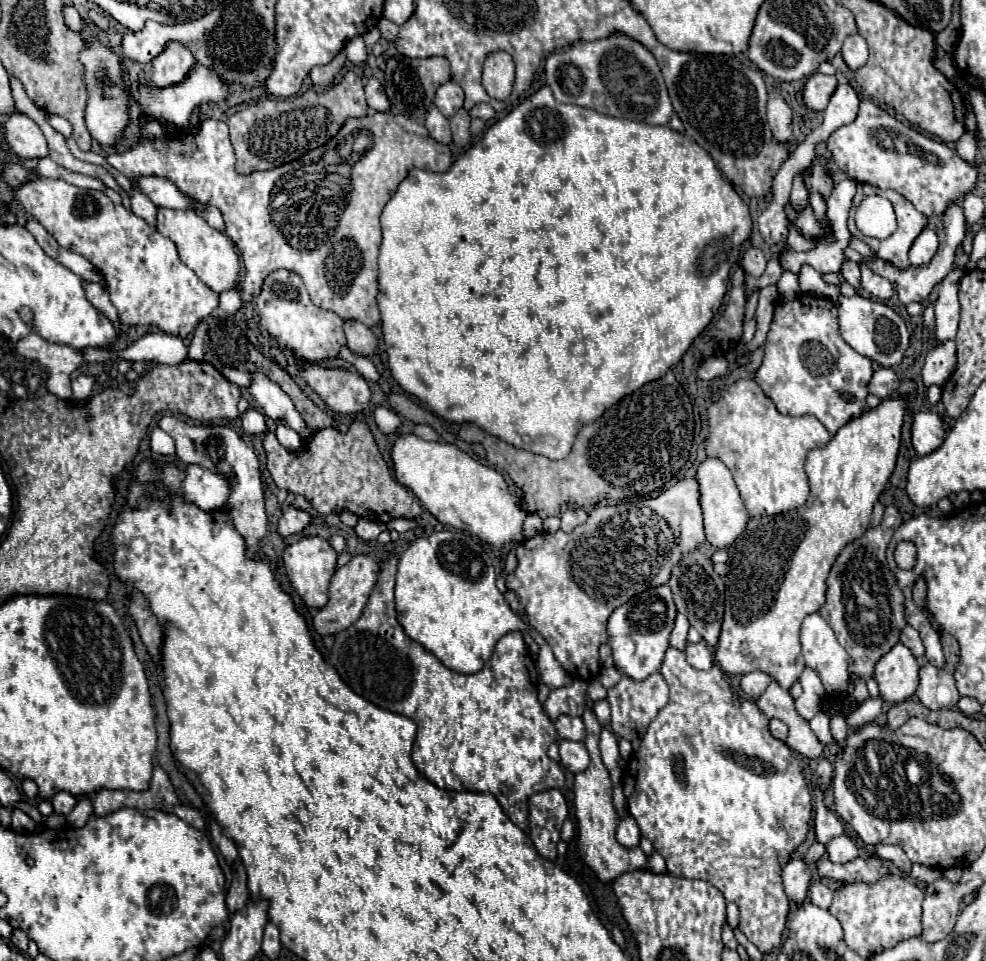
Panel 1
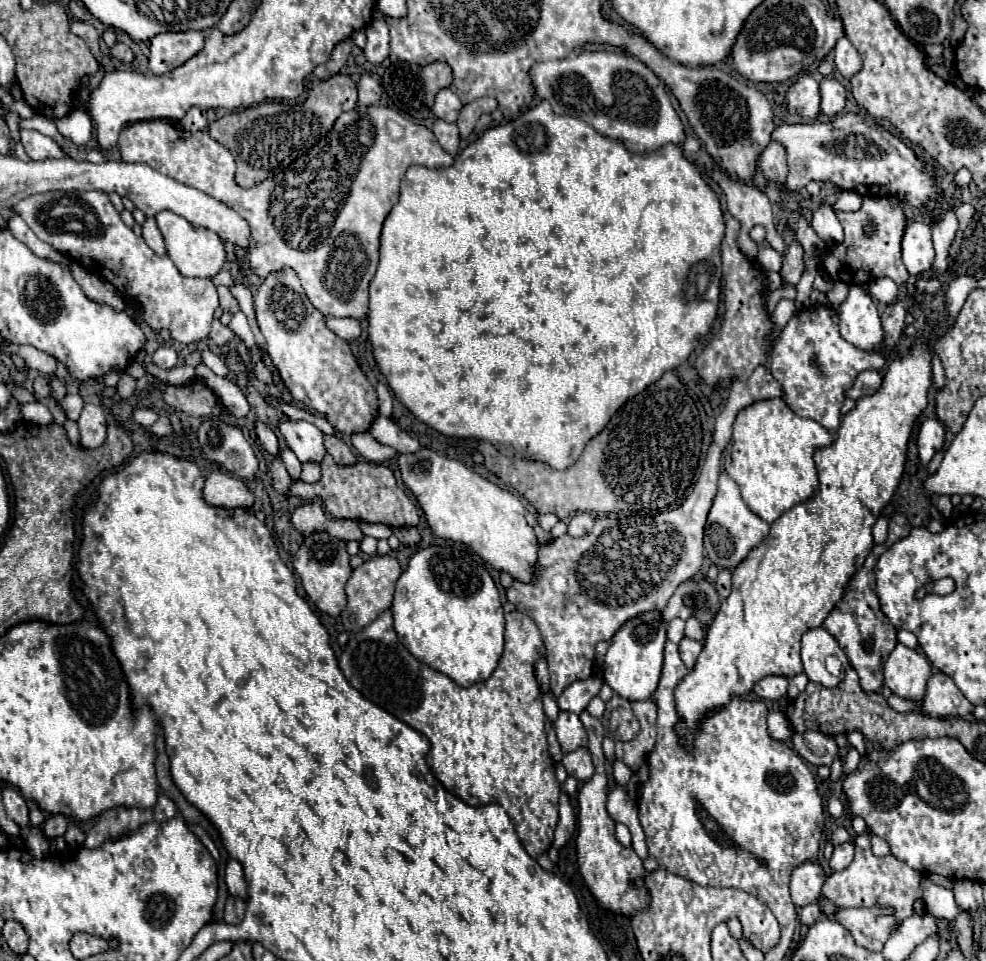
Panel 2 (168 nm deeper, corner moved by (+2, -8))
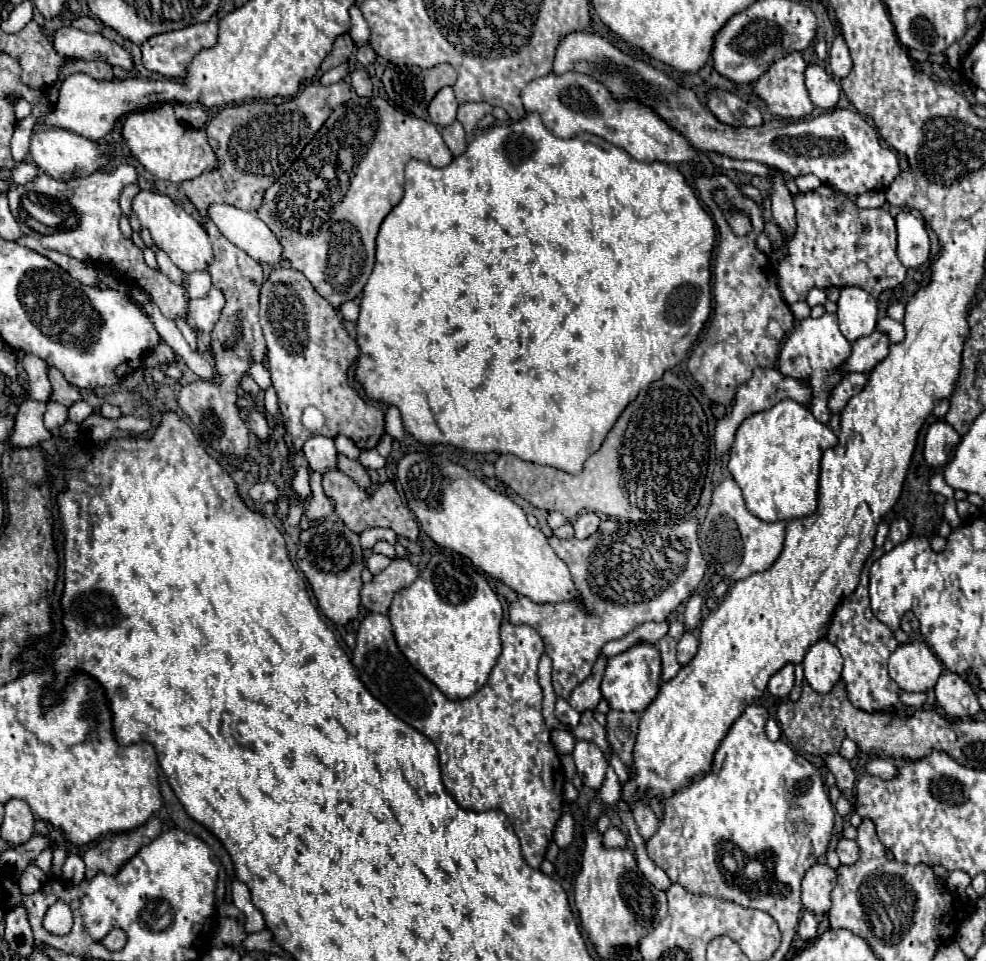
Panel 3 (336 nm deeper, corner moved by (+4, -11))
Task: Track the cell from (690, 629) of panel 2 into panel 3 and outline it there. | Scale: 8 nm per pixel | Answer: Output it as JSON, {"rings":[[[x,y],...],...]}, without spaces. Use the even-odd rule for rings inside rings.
{"rings":[[[694,593],[688,603],[686,603],[686,609],[684,609],[684,625],[686,629],[690,631],[696,631],[696,627],[700,625],[700,619],[702,619],[702,597],[698,593]]]}

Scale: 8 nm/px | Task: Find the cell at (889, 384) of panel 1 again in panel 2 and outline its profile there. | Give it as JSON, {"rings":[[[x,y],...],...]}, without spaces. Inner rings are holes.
{"rings":[[[876,370],[860,372],[854,380],[854,384],[846,390],[846,396],[852,400],[858,400],[862,396],[870,396],[870,392],[876,392],[882,384],[882,376]]]}

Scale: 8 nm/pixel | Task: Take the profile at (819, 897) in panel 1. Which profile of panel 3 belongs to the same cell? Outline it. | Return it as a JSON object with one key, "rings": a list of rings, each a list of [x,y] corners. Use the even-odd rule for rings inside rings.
{"rings":[[[804,911],[802,919],[800,919],[800,925],[798,925],[798,935],[804,939],[804,941],[810,941],[816,937],[816,927],[818,927],[818,919],[812,911]]]}

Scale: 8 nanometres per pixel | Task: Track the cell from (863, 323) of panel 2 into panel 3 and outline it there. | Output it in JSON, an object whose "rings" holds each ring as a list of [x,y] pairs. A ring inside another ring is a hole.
{"rings":[[[842,287],[840,299],[838,299],[838,321],[840,321],[842,335],[850,343],[856,343],[860,337],[870,335],[876,329],[876,323],[878,323],[878,301],[872,295],[868,295],[868,291],[864,291],[860,287]]]}

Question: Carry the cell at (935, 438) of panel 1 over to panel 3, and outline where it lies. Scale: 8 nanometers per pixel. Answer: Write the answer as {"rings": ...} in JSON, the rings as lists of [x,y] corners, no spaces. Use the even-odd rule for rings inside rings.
{"rings":[[[944,421],[932,423],[928,427],[926,437],[924,437],[924,459],[926,459],[926,463],[932,467],[944,465],[950,459],[958,441],[960,441],[958,433],[948,423],[944,423]]]}

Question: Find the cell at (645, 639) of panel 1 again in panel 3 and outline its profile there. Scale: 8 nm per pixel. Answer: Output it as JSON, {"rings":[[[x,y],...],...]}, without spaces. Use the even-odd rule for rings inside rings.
{"rings":[[[636,643],[628,651],[610,657],[602,677],[602,695],[612,709],[618,711],[644,711],[660,689],[660,653],[652,643]]]}

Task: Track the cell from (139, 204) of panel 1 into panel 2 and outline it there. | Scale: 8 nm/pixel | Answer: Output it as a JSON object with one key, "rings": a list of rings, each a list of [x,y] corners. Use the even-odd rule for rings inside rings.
{"rings":[[[148,218],[148,220],[144,222],[142,230],[144,230],[144,240],[146,240],[146,244],[148,244],[158,256],[164,256],[164,254],[166,254],[164,238],[162,238],[158,226],[156,226],[156,220],[154,220],[154,218]]]}

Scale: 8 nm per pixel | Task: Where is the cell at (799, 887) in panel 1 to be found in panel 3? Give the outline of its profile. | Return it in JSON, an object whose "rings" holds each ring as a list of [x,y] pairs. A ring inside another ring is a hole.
{"rings":[[[814,863],[802,879],[802,905],[816,913],[824,915],[830,909],[830,891],[836,885],[836,871],[826,863]]]}

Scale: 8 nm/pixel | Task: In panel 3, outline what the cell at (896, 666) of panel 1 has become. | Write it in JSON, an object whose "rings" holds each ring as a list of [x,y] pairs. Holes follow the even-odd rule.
{"rings":[[[912,641],[896,647],[888,659],[888,673],[902,691],[926,693],[936,685],[942,665],[924,641]]]}

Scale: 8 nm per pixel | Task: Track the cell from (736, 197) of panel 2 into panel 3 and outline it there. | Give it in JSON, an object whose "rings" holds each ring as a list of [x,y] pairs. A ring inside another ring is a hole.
{"rings":[[[554,71],[530,81],[522,91],[524,109],[538,111],[542,123],[556,137],[574,137],[578,133],[594,133],[608,143],[622,147],[636,161],[664,161],[664,163],[698,163],[696,149],[670,127],[652,107],[638,99],[614,99],[612,93],[590,75],[568,71],[556,75]]]}

